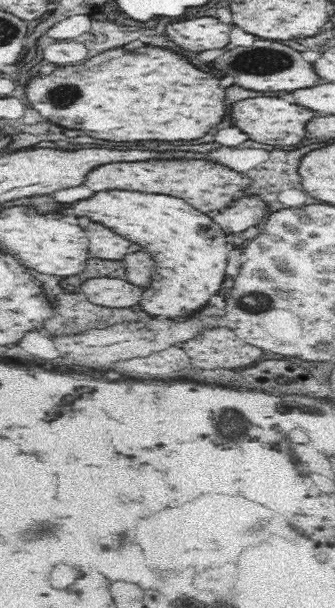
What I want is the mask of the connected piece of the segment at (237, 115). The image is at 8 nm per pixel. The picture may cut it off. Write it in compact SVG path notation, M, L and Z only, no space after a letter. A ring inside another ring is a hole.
M257 96L257 98L245 98L245 100L239 100L235 104L231 104L229 108L229 118L231 118L231 124L235 128L239 128L241 132L245 132L249 136L249 140L255 140L255 142L263 142L263 144L275 144L275 140L283 140L287 134L295 134L299 138L303 138L305 134L305 122L313 116L309 110L305 108L299 108L295 104L289 104L281 98L269 98L269 96Z

